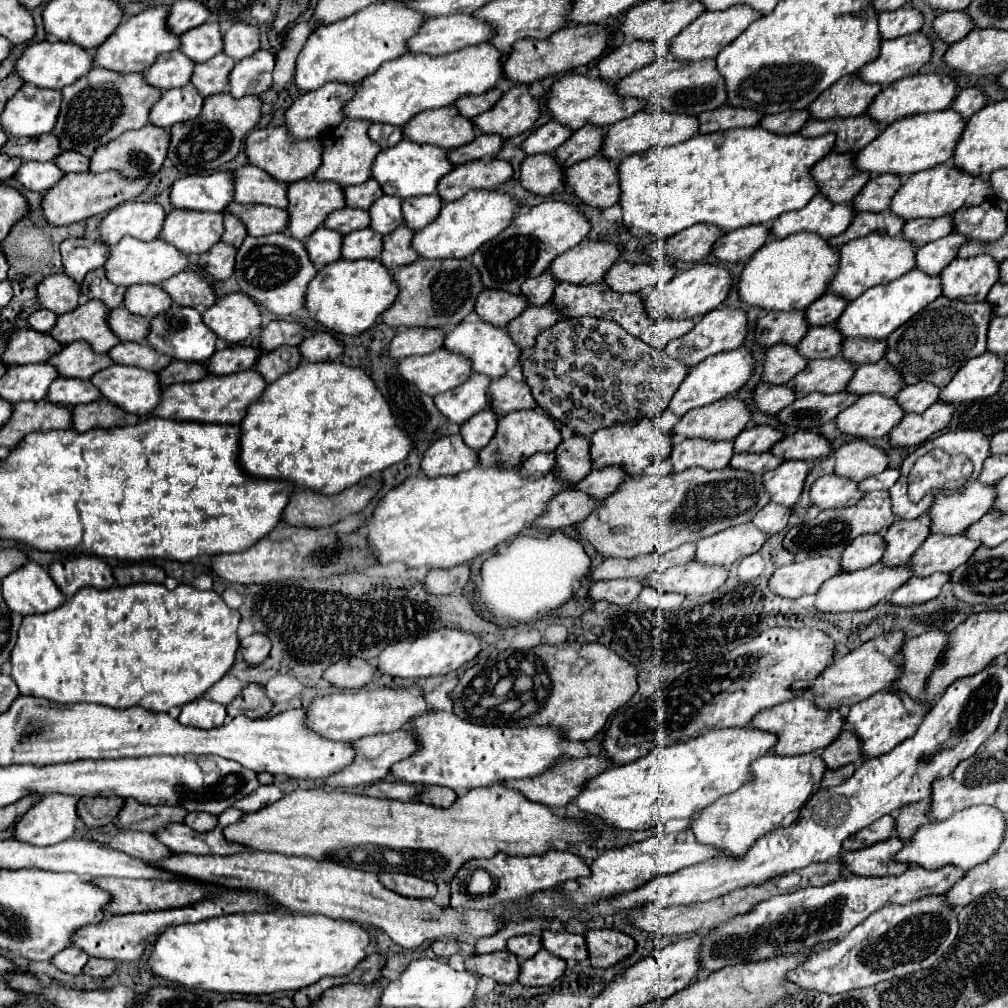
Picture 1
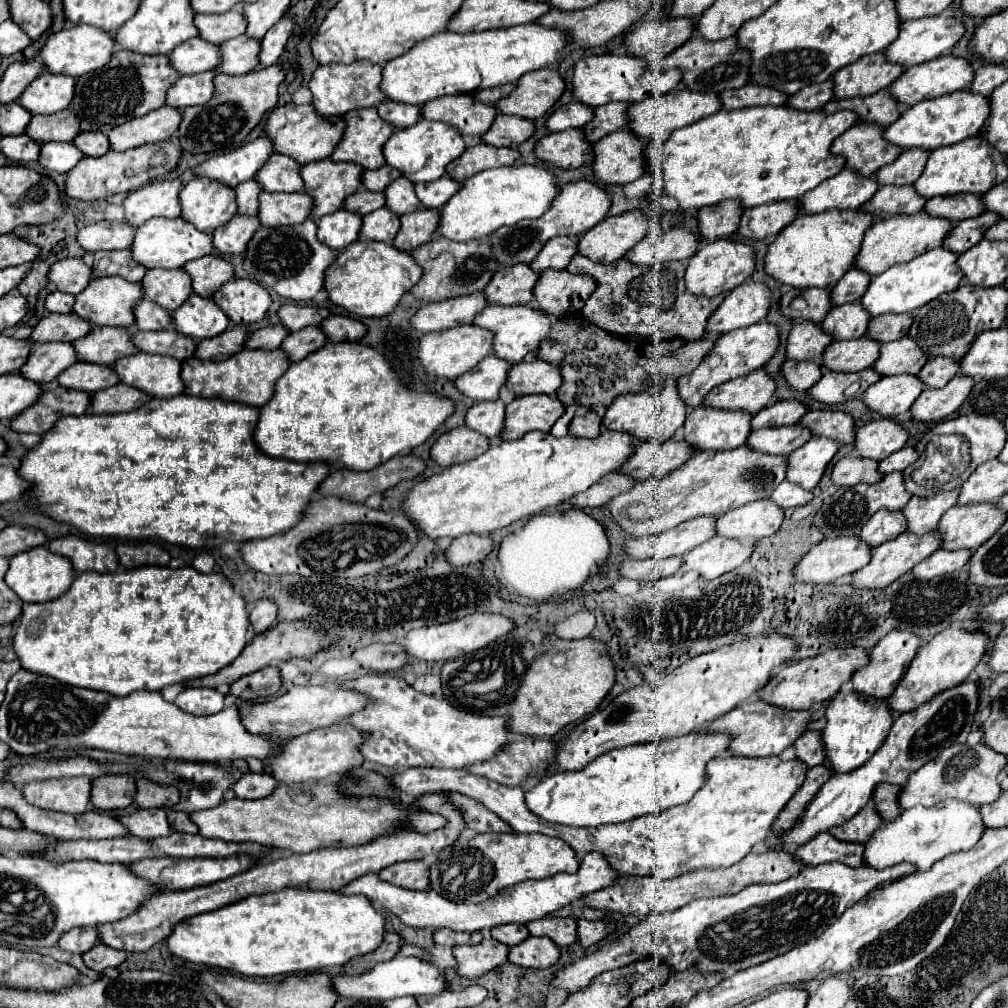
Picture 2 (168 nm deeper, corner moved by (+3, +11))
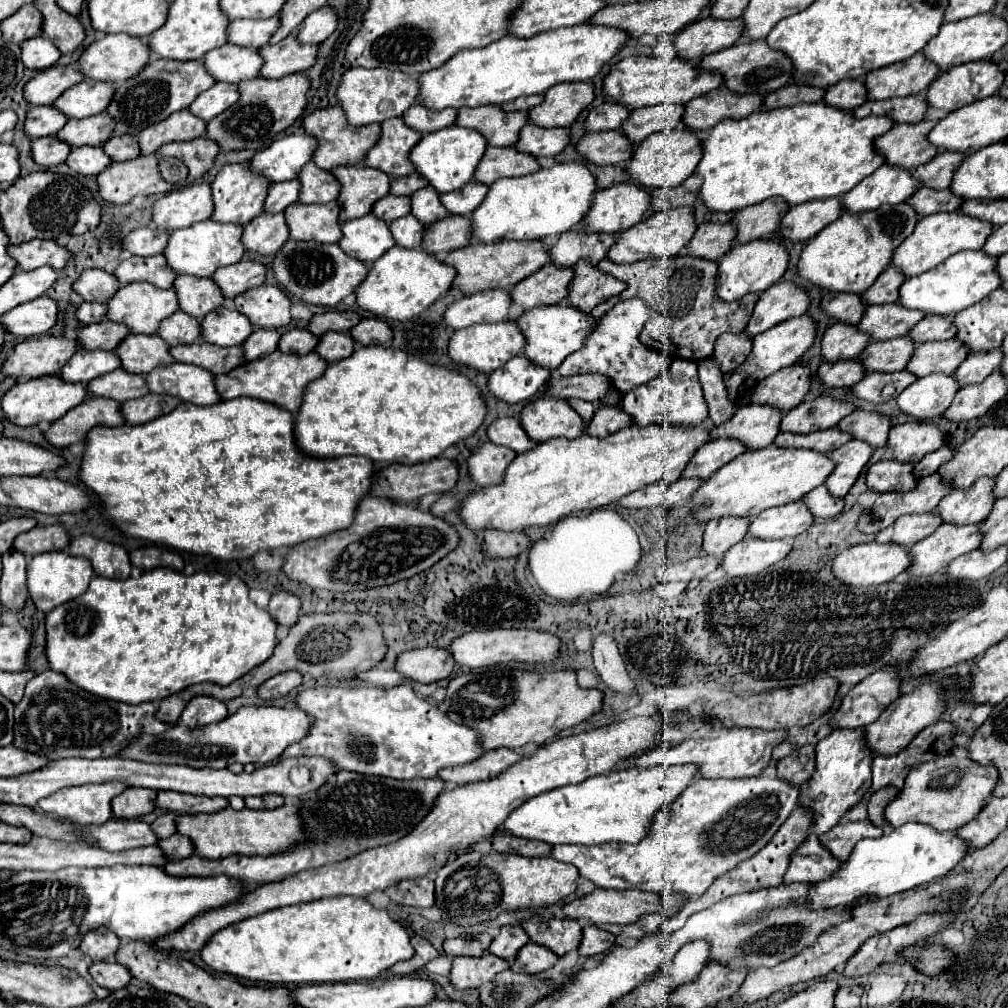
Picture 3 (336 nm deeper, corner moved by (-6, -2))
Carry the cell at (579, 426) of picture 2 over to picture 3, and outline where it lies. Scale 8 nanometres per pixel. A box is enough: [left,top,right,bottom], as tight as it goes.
[586,407,630,437]

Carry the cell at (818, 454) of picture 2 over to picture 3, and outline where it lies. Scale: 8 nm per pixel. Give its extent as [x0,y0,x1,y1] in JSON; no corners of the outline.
[826,441,872,497]

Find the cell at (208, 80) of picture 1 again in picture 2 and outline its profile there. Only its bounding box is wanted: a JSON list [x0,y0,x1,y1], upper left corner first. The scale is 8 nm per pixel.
[217,36,261,74]

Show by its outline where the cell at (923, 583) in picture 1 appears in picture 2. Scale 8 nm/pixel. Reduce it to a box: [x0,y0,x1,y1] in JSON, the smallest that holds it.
[913,550,973,578]

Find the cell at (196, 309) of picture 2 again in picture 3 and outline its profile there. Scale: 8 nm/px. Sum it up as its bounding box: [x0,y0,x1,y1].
[200,305,252,347]

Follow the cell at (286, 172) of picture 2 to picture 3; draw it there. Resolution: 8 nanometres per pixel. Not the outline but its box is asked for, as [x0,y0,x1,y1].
[298,161,340,203]

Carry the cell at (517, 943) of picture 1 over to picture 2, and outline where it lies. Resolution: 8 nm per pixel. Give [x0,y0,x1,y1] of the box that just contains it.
[491,924,529,946]

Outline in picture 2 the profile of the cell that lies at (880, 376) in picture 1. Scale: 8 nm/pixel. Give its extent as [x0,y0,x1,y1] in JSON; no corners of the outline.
[873,336,929,374]

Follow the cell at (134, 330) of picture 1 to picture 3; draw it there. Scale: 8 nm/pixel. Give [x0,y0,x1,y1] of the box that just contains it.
[156,311,200,345]

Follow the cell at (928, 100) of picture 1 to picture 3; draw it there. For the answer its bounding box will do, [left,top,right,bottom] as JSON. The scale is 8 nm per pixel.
[926,61,1004,111]

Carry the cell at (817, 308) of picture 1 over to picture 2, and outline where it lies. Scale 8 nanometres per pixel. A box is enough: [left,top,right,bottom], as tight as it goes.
[833,268,871,306]

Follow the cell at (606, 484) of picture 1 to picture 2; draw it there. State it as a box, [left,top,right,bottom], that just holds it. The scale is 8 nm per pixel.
[621,438,695,480]

